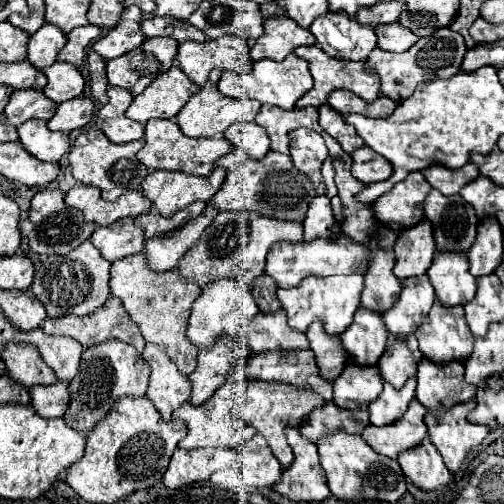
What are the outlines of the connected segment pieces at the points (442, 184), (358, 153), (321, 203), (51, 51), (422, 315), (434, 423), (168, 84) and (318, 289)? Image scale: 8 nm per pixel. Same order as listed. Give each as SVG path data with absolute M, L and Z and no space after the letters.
M467 162L459 170L449 170L443 166L429 166L427 170L423 170L423 176L435 190L451 196L451 194L459 194L467 182L471 182L479 176L479 172L473 162Z
M367 146L355 150L355 154L351 154L351 158L353 158L353 168L351 168L353 176L367 186L389 180L393 174L391 162L387 162L381 154L375 154Z
M317 196L315 200L311 200L303 226L305 226L305 240L313 240L317 236L331 238L337 234L337 222L333 218L333 210L327 196Z
M45 24L43 28L39 28L35 34L31 34L29 44L27 44L27 52L29 52L29 62L43 70L51 64L55 64L57 60L57 52L67 44L67 34L63 34L57 26L53 24Z
M427 276L409 278L403 282L403 290L395 306L383 314L383 322L391 334L409 336L423 322L427 322L433 302L435 294L431 290L431 282L427 282Z
M475 400L457 404L445 412L427 414L425 424L429 428L429 438L433 446L443 456L445 466L451 470L451 474L457 474L461 468L461 462L465 456L477 448L485 436L489 434L487 426L471 424L467 420L467 414L475 408Z
M173 66L133 98L133 104L125 116L139 124L145 124L153 118L171 120L199 90L201 88L197 84L193 84L177 66Z
M329 276L329 278L305 278L297 288L279 288L277 298L287 312L289 326L307 332L311 322L323 322L323 330L327 334L341 334L349 324L359 308L359 294L363 290L363 276Z

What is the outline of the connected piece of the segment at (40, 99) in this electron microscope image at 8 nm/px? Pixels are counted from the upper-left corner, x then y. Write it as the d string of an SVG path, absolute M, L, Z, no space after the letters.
M17 90L11 94L9 104L5 108L5 116L13 126L21 126L31 118L51 120L57 110L57 104L49 100L39 90Z

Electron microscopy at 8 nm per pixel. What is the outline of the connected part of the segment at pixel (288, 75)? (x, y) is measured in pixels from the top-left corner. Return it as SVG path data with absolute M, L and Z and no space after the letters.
M289 54L283 62L275 62L275 60L259 60L253 64L253 72L251 74L239 74L239 72L223 72L221 80L219 80L219 92L223 96L235 96L235 98L251 98L251 100L259 100L261 104L271 104L271 106L279 106L283 110L291 110L295 106L295 102L313 86L313 78L309 74L307 62L297 58L295 54Z

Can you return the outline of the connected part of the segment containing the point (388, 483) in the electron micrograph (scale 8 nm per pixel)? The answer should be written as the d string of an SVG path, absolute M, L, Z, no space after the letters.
M335 432L317 442L321 466L327 474L329 490L339 500L379 500L379 502L397 502L397 460L383 458L375 454L361 436L347 432Z

